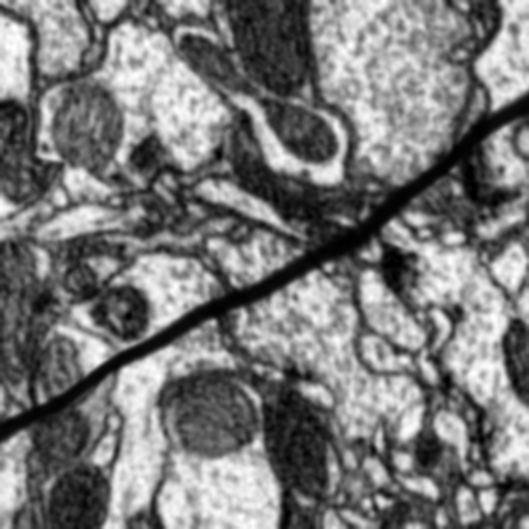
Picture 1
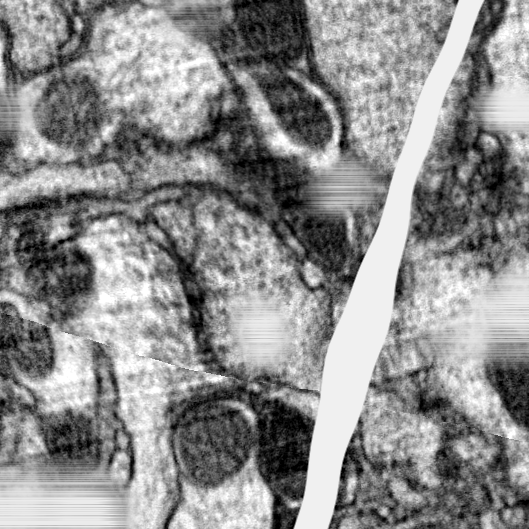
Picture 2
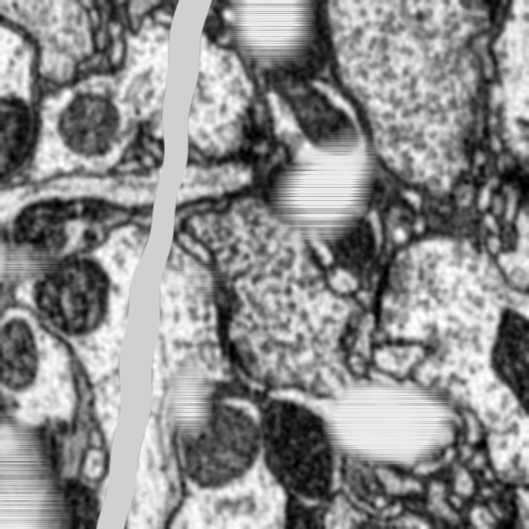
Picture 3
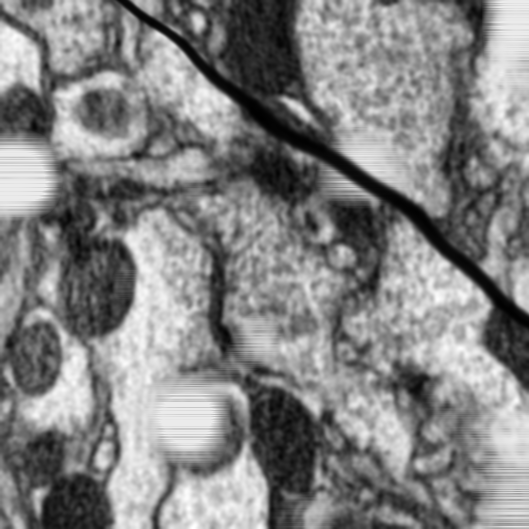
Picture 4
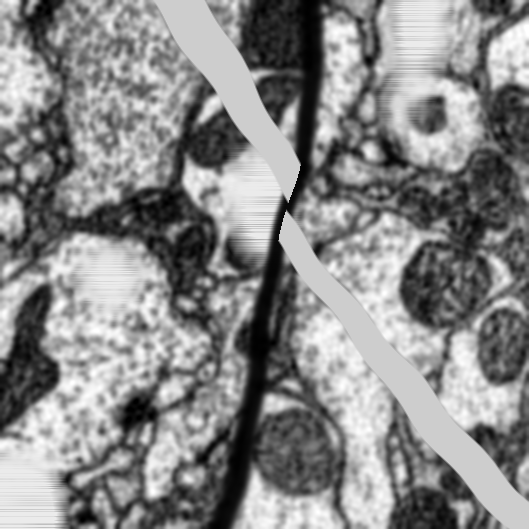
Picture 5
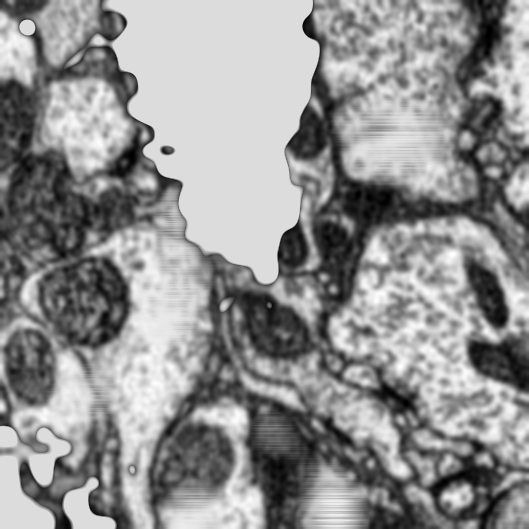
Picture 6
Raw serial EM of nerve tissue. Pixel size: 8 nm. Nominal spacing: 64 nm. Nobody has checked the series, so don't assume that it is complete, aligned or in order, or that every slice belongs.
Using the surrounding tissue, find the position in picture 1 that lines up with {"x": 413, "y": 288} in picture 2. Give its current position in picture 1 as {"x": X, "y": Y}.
{"x": 416, "y": 269}

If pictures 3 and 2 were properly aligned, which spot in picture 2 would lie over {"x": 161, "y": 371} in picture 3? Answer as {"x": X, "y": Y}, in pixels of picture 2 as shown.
{"x": 157, "y": 369}

